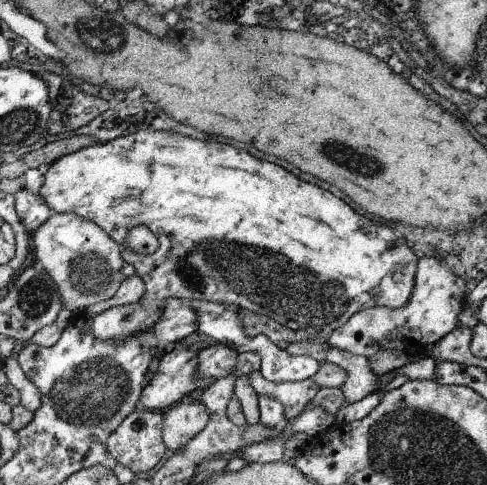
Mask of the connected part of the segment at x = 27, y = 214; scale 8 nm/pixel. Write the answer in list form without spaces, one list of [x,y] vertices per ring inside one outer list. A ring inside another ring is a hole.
[[[21,190],[15,194],[15,210],[23,230],[29,234],[29,240],[33,238],[35,230],[53,216],[53,210],[45,204],[41,196],[31,192],[21,192]]]

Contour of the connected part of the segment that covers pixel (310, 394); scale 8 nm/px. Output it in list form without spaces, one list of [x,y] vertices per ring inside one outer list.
[[[251,372],[251,388],[257,392],[257,396],[267,396],[285,408],[285,422],[297,418],[303,408],[315,398],[319,392],[319,386],[313,380],[303,380],[303,382],[265,382],[265,378],[259,372]]]

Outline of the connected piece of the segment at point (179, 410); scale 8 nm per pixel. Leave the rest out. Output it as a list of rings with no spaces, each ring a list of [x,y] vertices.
[[[181,400],[173,404],[169,410],[163,414],[163,444],[169,452],[179,452],[183,450],[209,422],[209,410],[199,402],[193,400]]]

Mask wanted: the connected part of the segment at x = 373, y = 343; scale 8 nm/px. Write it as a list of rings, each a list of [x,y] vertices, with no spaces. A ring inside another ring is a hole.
[[[425,256],[417,262],[415,286],[403,308],[391,310],[385,306],[371,306],[369,310],[361,310],[353,314],[349,322],[345,322],[345,326],[333,330],[325,340],[329,346],[339,348],[341,352],[349,352],[351,356],[363,356],[367,360],[377,350],[423,354],[427,346],[435,346],[453,328],[459,328],[457,318],[465,306],[467,294],[469,290],[465,280],[453,274],[435,256]]]

